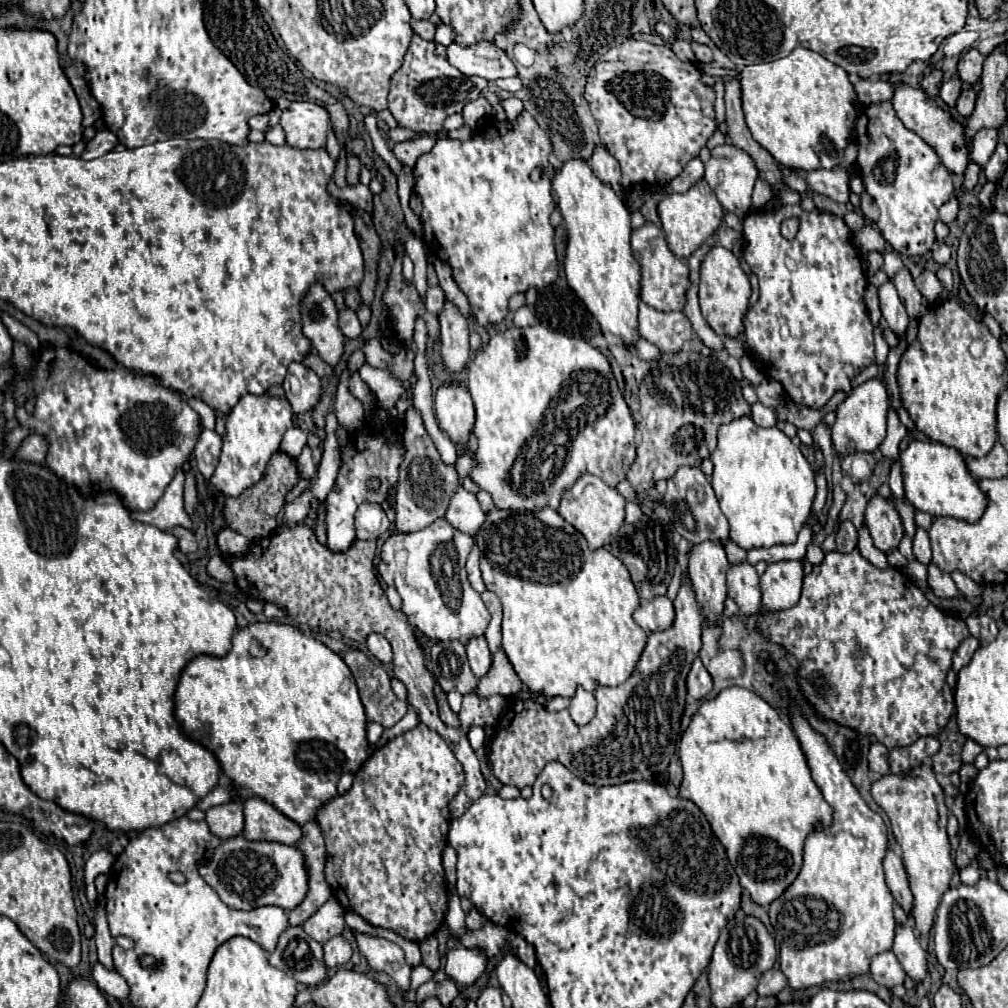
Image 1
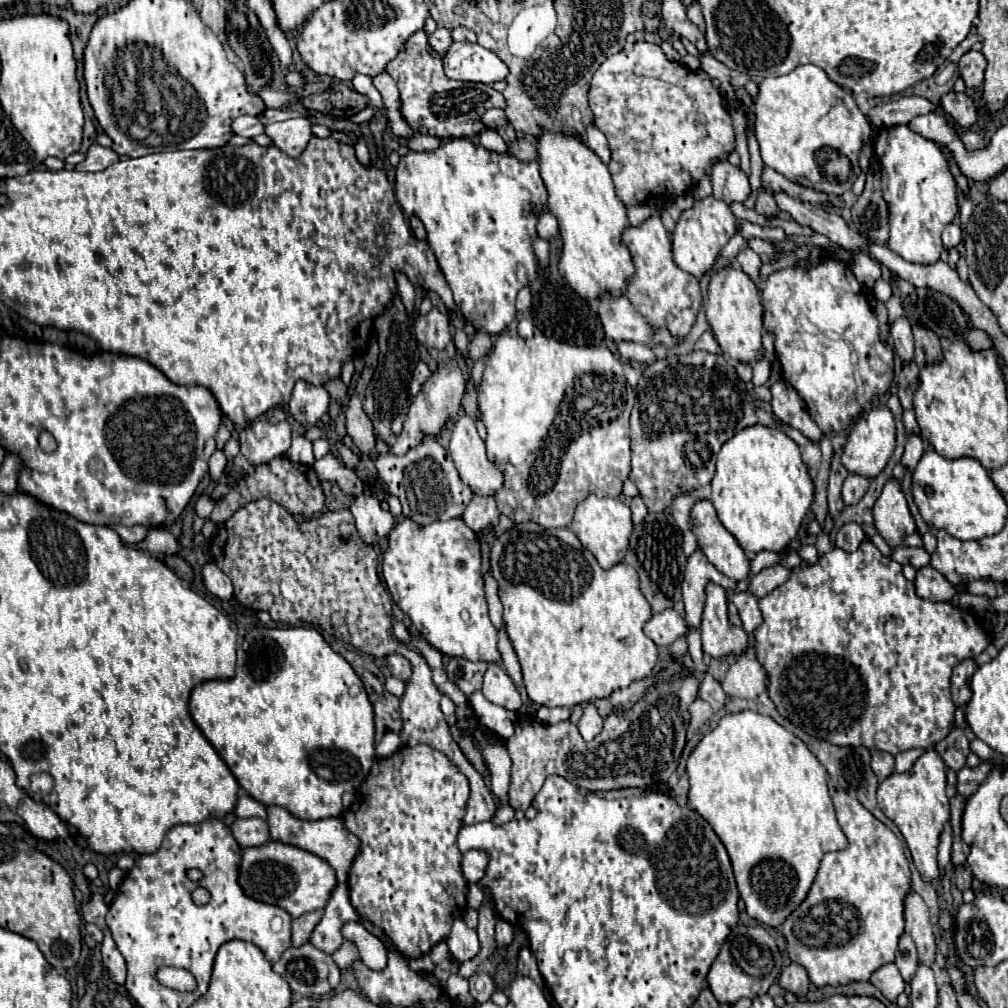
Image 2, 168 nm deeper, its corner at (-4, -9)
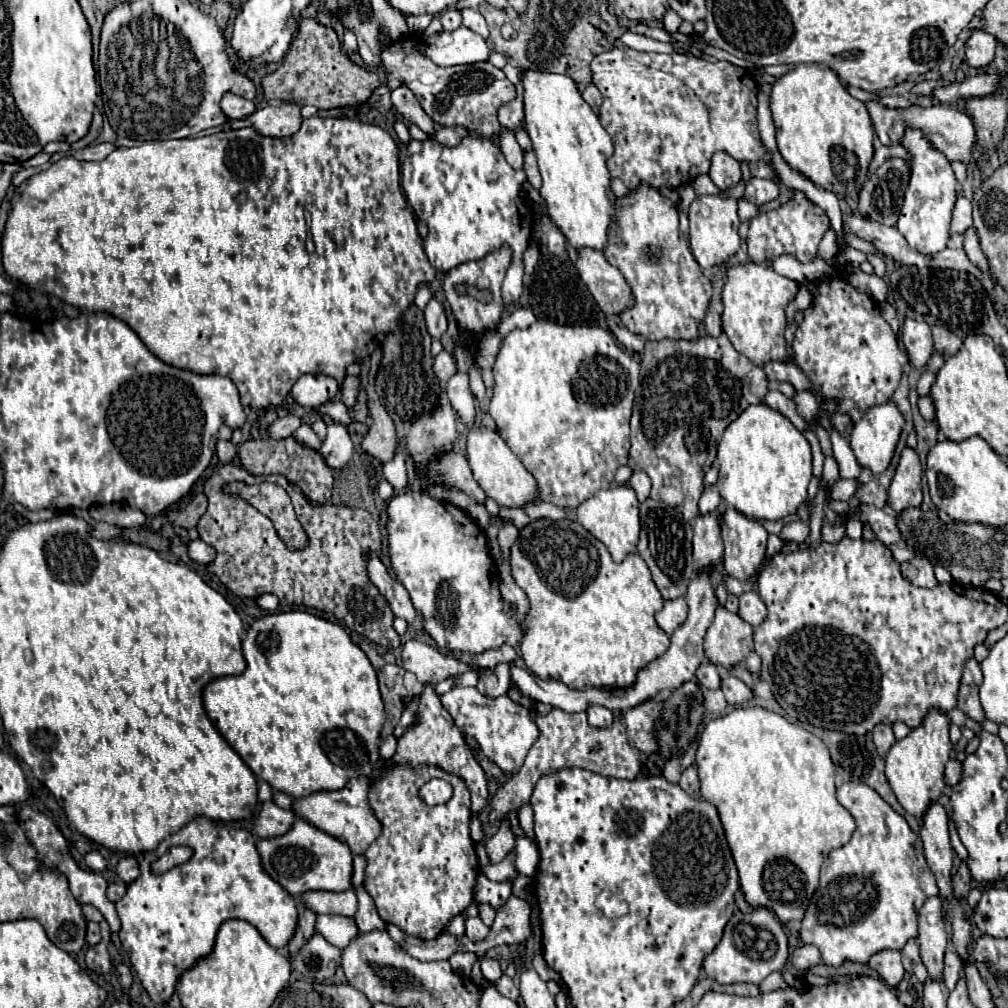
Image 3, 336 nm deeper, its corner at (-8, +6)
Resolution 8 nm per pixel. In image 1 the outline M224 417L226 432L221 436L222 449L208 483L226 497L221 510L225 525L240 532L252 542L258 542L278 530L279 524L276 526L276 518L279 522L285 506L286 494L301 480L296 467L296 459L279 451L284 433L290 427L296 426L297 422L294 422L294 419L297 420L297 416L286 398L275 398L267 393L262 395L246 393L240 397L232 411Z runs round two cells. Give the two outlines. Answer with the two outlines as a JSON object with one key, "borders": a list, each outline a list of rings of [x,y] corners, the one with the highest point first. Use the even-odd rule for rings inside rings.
{"borders":[[[[246,393],[224,417],[226,432],[221,436],[222,449],[208,483],[224,497],[238,497],[260,481],[270,458],[279,451],[284,433],[296,426],[297,416],[286,398]]],[[[282,451],[272,455],[264,475],[257,484],[248,488],[248,490],[244,490],[238,497],[225,498],[221,510],[225,525],[240,532],[252,542],[267,538],[269,534],[278,530],[279,524],[276,526],[276,518],[279,522],[285,506],[286,494],[301,480],[296,462],[296,459],[291,458],[288,454],[283,454]]]]}

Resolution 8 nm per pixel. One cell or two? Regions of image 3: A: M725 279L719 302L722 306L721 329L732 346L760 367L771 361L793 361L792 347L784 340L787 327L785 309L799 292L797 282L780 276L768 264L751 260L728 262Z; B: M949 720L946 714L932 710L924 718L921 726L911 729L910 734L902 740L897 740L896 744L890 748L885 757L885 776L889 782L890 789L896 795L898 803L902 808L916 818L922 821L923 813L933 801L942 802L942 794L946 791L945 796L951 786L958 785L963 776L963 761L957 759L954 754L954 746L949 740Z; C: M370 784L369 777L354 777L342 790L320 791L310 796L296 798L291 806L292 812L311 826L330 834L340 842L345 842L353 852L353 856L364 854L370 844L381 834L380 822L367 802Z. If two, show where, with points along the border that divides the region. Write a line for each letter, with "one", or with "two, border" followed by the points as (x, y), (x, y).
A: one
B: two, border (953, 754), (945, 763), (943, 772), (945, 783), (949, 788)
C: one

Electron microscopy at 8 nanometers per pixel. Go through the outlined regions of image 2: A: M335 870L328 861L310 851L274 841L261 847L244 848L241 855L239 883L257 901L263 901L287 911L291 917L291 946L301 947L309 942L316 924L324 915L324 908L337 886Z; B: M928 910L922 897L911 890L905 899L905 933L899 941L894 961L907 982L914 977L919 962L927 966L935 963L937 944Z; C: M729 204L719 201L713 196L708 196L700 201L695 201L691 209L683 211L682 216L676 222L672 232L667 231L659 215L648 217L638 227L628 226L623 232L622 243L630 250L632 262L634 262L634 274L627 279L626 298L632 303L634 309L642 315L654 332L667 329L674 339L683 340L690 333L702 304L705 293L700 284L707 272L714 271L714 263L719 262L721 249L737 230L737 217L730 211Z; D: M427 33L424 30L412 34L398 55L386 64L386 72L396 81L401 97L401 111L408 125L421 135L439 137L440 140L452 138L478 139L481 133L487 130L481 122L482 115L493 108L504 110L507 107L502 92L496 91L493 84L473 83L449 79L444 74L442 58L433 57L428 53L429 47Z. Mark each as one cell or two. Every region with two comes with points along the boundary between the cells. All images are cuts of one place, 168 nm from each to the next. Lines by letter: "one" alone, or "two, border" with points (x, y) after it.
A: two, border (323, 909), (310, 910), (293, 918)
B: two, border (905, 931), (913, 941), (919, 961)
C: two, border (673, 233), (672, 260), (680, 268), (689, 272), (700, 281)
D: one

